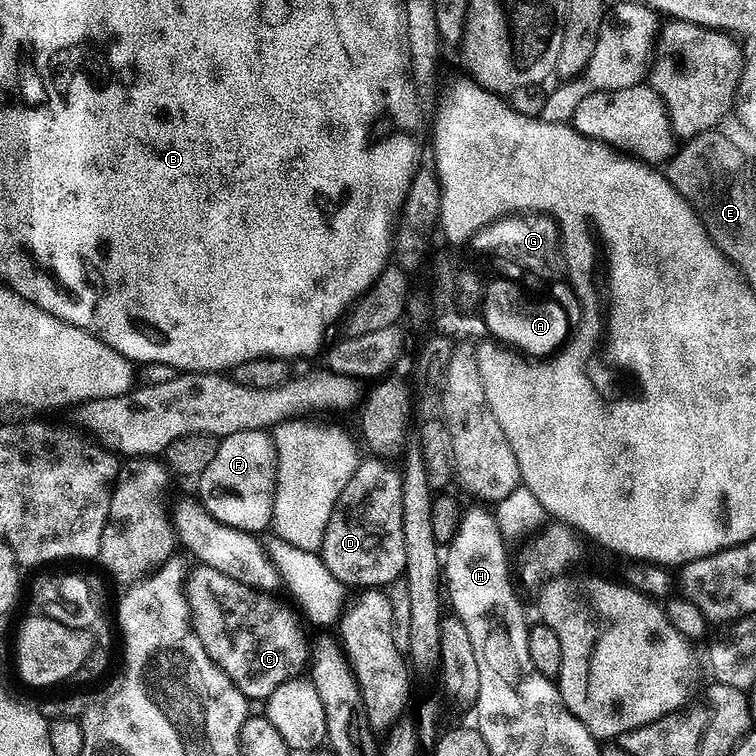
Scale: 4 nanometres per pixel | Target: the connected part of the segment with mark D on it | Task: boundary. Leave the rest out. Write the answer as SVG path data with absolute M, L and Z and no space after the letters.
M379 458L361 459L342 490L322 534L319 554L326 570L345 586L380 590L401 579L406 566L402 534L401 473Z

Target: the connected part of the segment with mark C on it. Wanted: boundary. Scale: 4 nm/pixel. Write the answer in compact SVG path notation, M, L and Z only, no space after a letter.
M196 566L193 572L191 569L182 585L185 602L188 603L188 618L194 634L198 634L198 642L202 642L208 657L249 701L267 701L268 696L282 686L282 682L299 677L305 671L310 660L310 644L307 639L304 641L304 632L300 629L301 617L295 611L288 612L282 601L275 600L275 595L246 586L222 574L222 570L205 566Z

